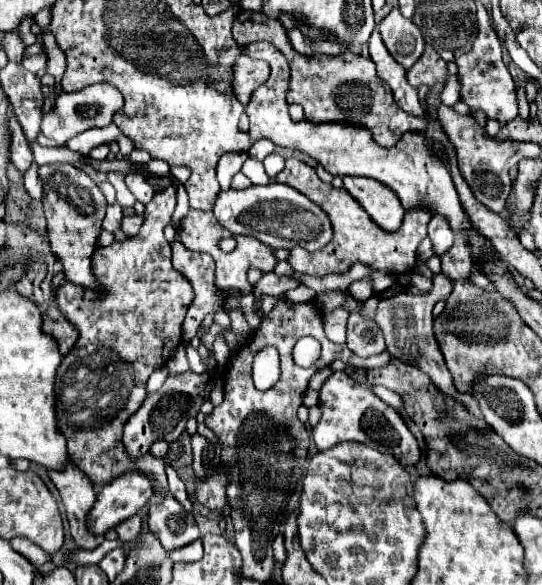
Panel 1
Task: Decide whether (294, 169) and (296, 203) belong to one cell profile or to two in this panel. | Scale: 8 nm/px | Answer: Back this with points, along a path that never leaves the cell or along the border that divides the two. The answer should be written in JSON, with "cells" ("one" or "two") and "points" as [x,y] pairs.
{"cells":"two","points":[[272,182],[289,185],[289,187],[296,189],[305,197],[311,199],[315,205],[318,205],[325,211],[331,223]]}

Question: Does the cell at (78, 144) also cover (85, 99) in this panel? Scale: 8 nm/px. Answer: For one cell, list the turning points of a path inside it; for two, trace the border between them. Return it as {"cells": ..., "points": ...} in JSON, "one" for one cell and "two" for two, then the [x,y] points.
{"cells":"two","points":[[66,146],[66,144],[73,137],[76,137],[77,135],[80,135],[81,133],[88,131],[89,129],[108,127],[113,122]]}

